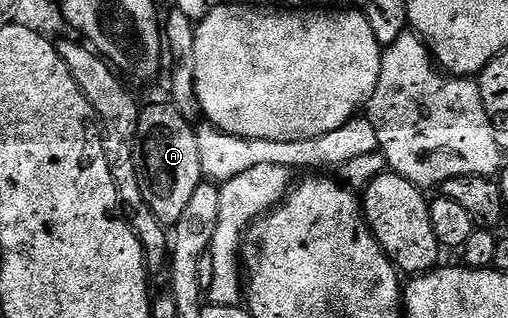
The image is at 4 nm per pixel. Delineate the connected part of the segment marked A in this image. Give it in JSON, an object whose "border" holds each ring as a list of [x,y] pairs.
{"border":[[[170,103],[151,104],[142,109],[139,113],[139,138],[137,141],[137,175],[139,178],[139,189],[143,195],[143,201],[151,207],[151,212],[159,219],[159,223],[164,226],[173,226],[181,218],[181,214],[185,214],[185,208],[189,206],[189,202],[193,199],[193,194],[197,194],[197,186],[204,183],[205,177],[202,172],[201,157],[198,153],[198,138],[196,129],[193,127],[192,121],[186,120],[179,111]]]}

